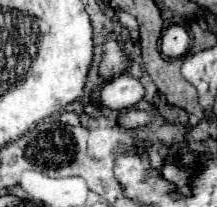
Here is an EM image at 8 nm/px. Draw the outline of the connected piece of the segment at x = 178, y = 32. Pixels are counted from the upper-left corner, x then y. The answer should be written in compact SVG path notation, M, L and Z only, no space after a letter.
M179 24L169 26L161 38L161 52L169 58L181 58L187 52L189 42L191 42L191 38L183 26L179 26Z

